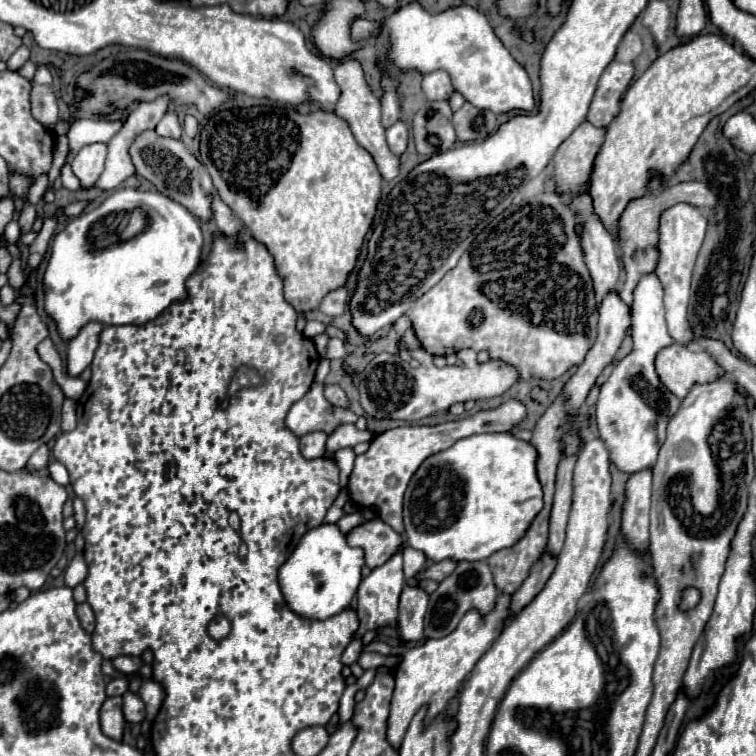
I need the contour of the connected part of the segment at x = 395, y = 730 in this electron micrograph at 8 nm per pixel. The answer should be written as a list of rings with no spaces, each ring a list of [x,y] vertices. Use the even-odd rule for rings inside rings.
[[[501,594],[497,598],[495,608],[489,614],[483,616],[477,610],[469,610],[451,634],[439,640],[427,640],[423,646],[411,646],[403,652],[403,662],[395,668],[395,692],[393,692],[393,702],[391,702],[391,716],[387,722],[389,724],[387,738],[395,748],[399,748],[411,718],[417,714],[421,706],[429,706],[427,718],[425,718],[425,722],[429,722],[445,710],[451,698],[459,694],[473,666],[491,648],[495,638],[507,626],[511,618],[509,608],[511,608],[511,596]]]

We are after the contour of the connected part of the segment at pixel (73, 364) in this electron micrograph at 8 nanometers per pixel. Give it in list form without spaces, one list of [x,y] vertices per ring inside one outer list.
[[[91,322],[79,332],[77,338],[69,342],[69,352],[67,352],[67,374],[69,376],[73,378],[81,376],[81,372],[91,364],[101,330],[103,330],[103,324]]]

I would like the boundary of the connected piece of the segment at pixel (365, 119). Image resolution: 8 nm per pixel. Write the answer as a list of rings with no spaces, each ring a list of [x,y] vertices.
[[[353,58],[341,60],[341,64],[335,66],[335,82],[339,84],[339,90],[341,90],[339,104],[335,106],[335,114],[349,124],[355,140],[373,156],[383,180],[393,180],[399,174],[399,158],[395,154],[391,154],[391,150],[385,142],[385,128],[381,126],[381,102],[367,86],[361,64]]]

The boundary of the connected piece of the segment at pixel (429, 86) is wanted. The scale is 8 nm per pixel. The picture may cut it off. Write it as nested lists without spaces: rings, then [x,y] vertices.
[[[435,70],[423,76],[421,90],[427,100],[449,100],[449,96],[453,94],[453,84],[447,72]]]

